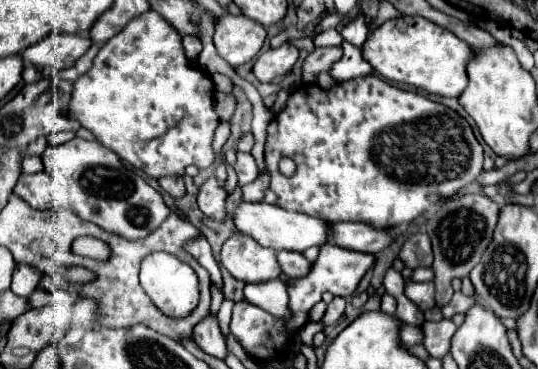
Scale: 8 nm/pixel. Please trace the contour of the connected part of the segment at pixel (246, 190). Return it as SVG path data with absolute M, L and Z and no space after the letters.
M265 172L261 178L257 178L253 184L247 184L247 186L241 186L241 192L243 192L243 200L263 200L263 192L269 188L269 174Z

